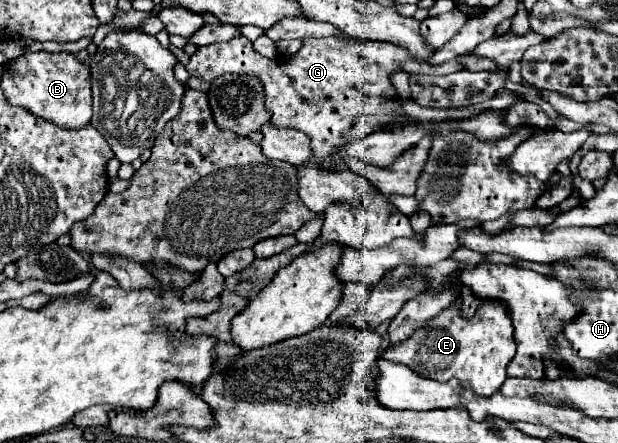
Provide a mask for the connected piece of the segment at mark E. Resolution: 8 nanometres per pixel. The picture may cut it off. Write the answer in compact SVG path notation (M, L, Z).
M486 300L470 320L460 318L456 306L442 310L424 328L416 330L412 338L384 350L382 354L390 362L404 362L424 378L434 378L438 382L458 378L464 390L488 396L498 392L506 380L506 364L516 354L516 342L506 308L498 300Z

